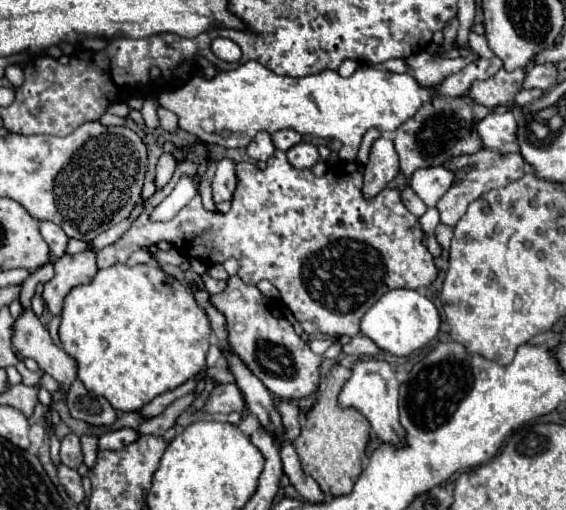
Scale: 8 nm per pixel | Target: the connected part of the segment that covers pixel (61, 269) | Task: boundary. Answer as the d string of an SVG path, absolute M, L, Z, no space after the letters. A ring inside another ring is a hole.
M78 252L74 256L64 254L54 264L54 278L44 284L42 300L48 306L52 316L62 312L62 304L66 294L80 284L86 284L96 274L96 254L94 252Z

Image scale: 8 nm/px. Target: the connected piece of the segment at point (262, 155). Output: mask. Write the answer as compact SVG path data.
M258 132L254 136L254 140L248 144L246 152L250 158L254 160L268 160L272 154L274 154L274 144L272 144L272 138L268 132Z

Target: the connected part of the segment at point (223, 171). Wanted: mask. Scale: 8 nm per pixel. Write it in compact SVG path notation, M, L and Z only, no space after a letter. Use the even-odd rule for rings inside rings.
M222 158L216 168L216 176L212 180L212 192L214 192L214 202L224 202L232 200L232 194L236 190L236 162L232 158Z

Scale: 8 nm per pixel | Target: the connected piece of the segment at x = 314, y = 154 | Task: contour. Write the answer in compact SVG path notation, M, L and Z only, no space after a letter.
M300 142L300 144L292 146L286 154L288 154L288 162L290 162L294 168L298 168L298 170L302 170L302 168L312 168L312 166L318 162L318 158L320 158L316 146L312 146L312 144L308 144L308 142Z

